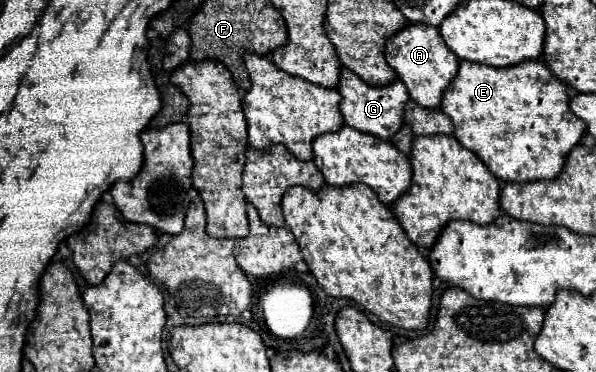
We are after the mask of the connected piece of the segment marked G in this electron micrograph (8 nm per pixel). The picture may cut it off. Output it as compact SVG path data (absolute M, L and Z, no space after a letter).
M341 68L341 76L339 76L339 84L337 84L337 92L341 94L341 102L339 102L339 112L343 116L343 122L359 132L367 132L373 134L381 140L389 140L403 124L403 106L409 100L407 88L401 80L395 80L387 86L369 86L367 82L363 82L357 74L353 74L347 68Z

